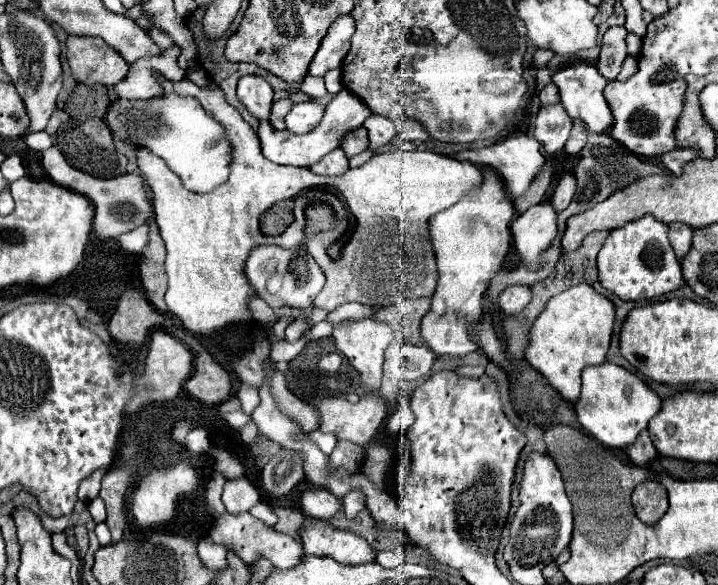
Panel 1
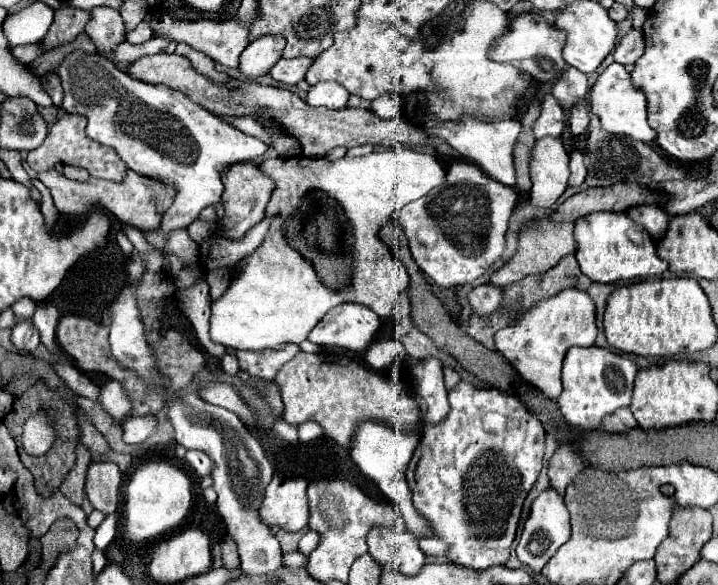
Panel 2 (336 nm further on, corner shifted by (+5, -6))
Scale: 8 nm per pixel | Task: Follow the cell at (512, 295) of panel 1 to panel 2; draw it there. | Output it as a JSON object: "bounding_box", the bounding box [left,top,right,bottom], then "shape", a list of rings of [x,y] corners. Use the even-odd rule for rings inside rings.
{"bounding_box":[467,284,503,316],"shape":[[[483,284],[483,286],[477,286],[477,288],[469,290],[467,300],[469,300],[471,308],[479,316],[489,316],[489,314],[493,314],[501,306],[503,290],[497,288],[497,286],[491,286],[491,284]]]}

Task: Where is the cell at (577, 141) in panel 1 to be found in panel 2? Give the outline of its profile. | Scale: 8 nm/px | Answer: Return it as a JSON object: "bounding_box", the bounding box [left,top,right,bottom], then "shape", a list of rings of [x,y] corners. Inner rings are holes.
{"bounding_box":[569,104,589,136],"shape":[[[583,104],[571,108],[571,112],[569,112],[569,126],[571,126],[571,132],[575,136],[583,134],[585,128],[589,126],[589,110]]]}

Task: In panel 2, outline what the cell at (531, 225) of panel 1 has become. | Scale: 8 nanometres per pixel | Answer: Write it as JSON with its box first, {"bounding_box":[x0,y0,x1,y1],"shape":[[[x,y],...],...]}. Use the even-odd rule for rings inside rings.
{"bounding_box":[531,136,569,208],"shape":[[[545,136],[535,140],[531,150],[531,202],[537,208],[551,208],[567,188],[569,156],[561,138]]]}

